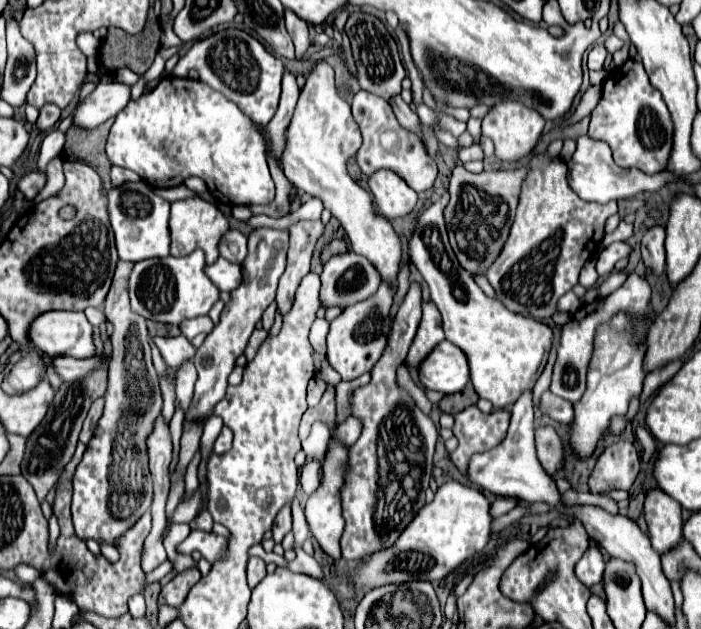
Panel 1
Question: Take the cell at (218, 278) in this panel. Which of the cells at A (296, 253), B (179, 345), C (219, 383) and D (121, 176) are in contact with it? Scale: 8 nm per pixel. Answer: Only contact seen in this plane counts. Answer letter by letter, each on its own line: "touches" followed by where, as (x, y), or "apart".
A: apart
B: apart
C: touches (241, 279)
D: apart

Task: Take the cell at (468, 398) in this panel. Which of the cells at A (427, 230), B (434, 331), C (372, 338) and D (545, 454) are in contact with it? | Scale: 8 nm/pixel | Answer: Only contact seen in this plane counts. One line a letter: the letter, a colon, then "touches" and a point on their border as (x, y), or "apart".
A: touches (474, 390)
B: apart
C: apart
D: apart

